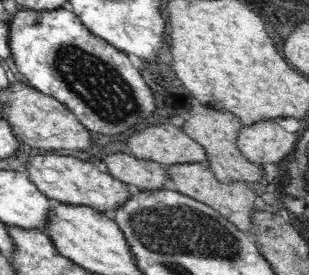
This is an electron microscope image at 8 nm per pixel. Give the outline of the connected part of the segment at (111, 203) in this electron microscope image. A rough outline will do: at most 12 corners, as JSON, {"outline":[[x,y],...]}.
{"outline":[[73,155],[26,160],[31,182],[49,199],[103,213],[133,186]]}

